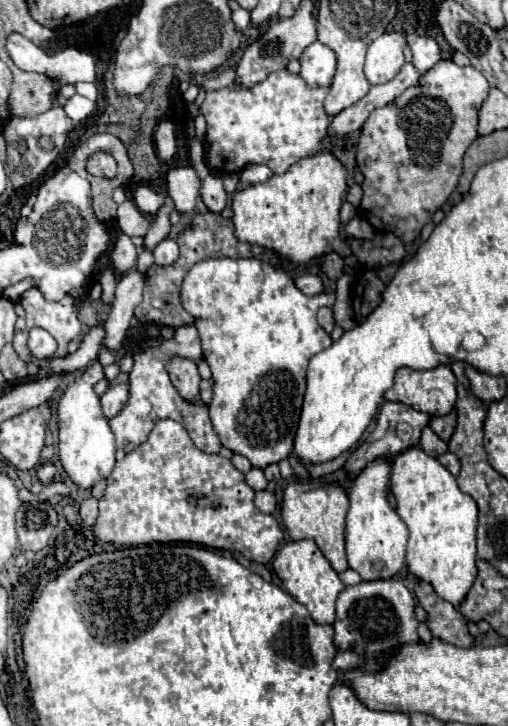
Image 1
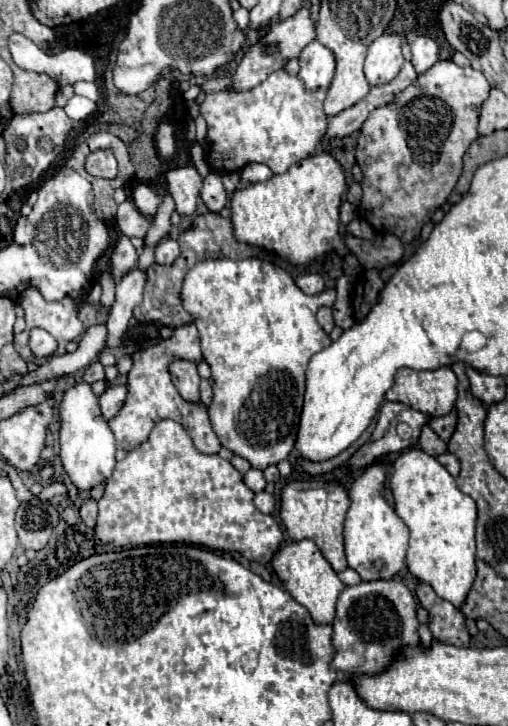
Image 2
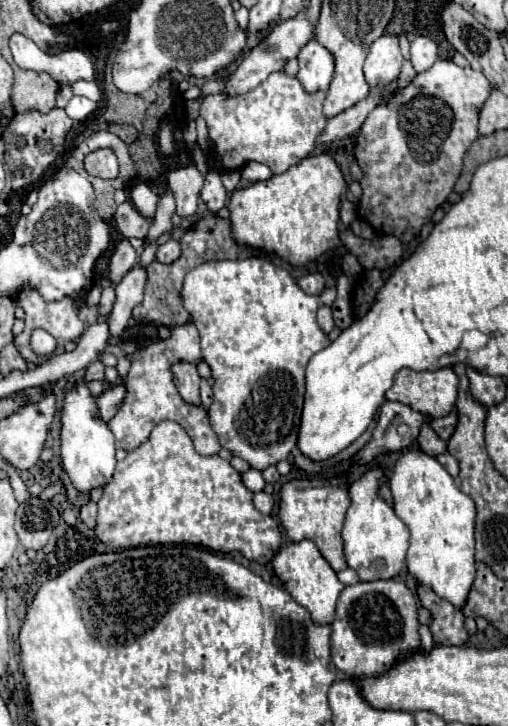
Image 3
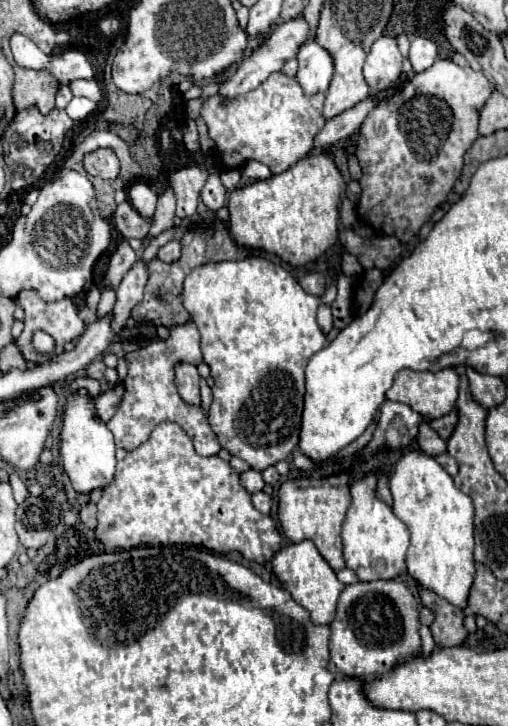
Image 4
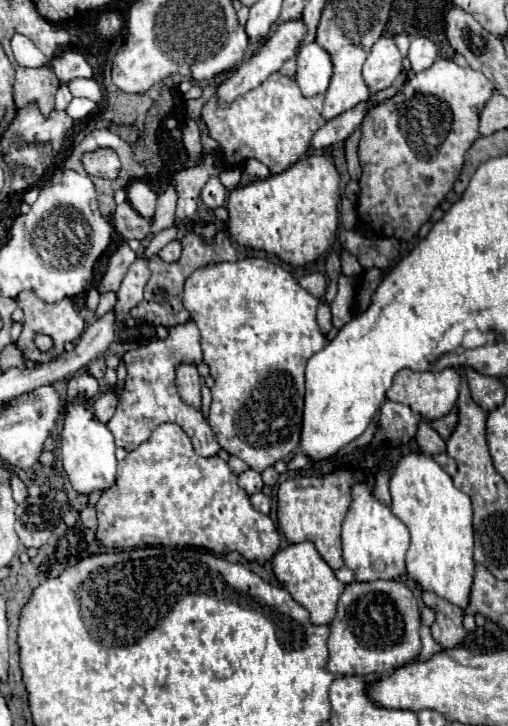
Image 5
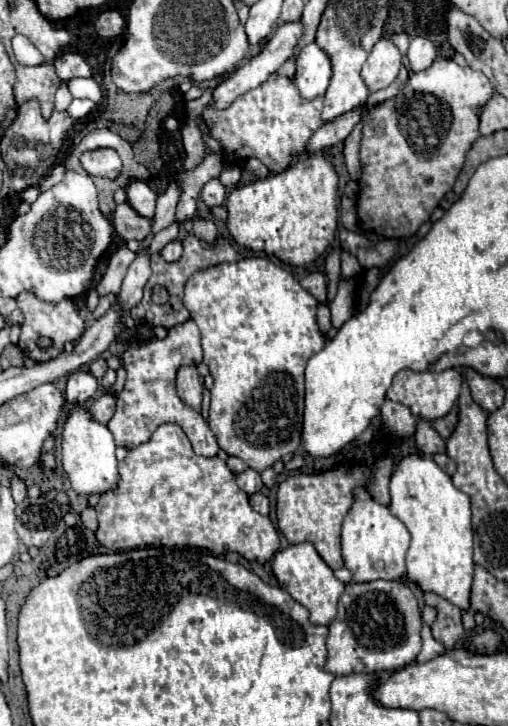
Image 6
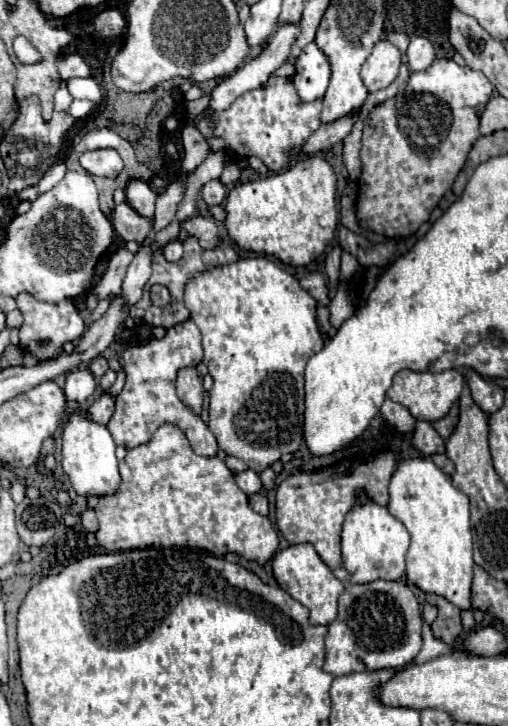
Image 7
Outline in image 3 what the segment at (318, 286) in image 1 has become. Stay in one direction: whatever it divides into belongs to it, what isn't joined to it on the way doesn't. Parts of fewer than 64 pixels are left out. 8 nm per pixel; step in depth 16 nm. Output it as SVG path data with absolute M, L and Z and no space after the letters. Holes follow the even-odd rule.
M306 274L306 276L298 278L298 286L306 294L320 294L324 290L324 278L322 278L322 274Z

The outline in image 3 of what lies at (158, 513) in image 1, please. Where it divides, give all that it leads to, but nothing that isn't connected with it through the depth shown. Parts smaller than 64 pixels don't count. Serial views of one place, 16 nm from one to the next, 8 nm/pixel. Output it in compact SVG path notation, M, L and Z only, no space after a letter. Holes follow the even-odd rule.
M172 420L156 424L150 438L136 450L128 452L124 460L116 464L114 476L104 488L98 500L98 524L96 536L112 548L136 548L148 544L194 544L214 552L240 552L248 560L260 564L270 562L283 542L283 534L272 515L262 514L252 504L254 494L242 484L242 474L218 454L202 456L196 452L186 430Z

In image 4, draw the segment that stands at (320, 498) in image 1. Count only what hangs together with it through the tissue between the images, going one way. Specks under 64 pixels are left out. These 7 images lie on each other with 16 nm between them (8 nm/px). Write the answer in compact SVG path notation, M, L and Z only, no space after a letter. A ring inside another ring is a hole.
M342 472L338 476L330 478L298 477L289 479L280 486L280 502L278 502L278 520L284 530L284 534L292 542L312 540L324 560L332 566L332 570L342 570L346 566L344 554L342 554L342 522L346 516L346 510L350 506L350 474Z

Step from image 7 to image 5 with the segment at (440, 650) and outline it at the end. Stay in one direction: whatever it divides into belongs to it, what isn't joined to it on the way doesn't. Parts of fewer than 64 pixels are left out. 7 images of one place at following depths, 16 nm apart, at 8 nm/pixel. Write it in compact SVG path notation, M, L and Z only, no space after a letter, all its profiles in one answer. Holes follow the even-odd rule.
M422 626L422 628L420 628L420 634L422 634L422 652L420 652L420 656L418 656L420 660L426 660L426 658L430 658L434 652L442 650L442 646L440 646L438 642L434 642L428 626Z

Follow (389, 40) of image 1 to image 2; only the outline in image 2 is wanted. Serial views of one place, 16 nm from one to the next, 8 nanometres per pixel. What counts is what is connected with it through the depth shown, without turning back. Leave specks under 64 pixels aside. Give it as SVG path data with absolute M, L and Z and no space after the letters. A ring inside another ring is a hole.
M382 34L370 44L364 64L364 74L370 86L386 84L400 72L404 64L402 40L404 34Z

